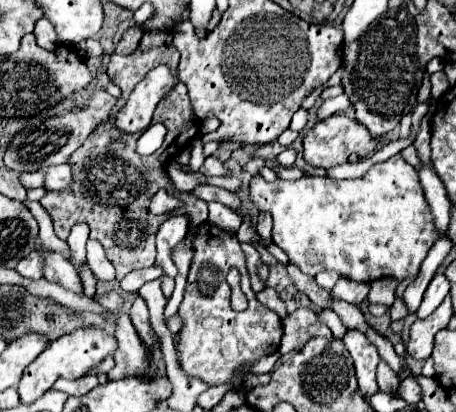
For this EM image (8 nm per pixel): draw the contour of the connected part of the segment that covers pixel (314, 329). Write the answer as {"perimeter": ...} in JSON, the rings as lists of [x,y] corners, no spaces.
{"perimeter":[[[298,308],[296,312],[288,314],[284,320],[282,320],[282,326],[284,326],[284,338],[282,338],[282,344],[280,344],[280,354],[292,354],[292,352],[298,352],[304,348],[304,344],[316,336],[322,336],[326,340],[332,340],[332,330],[324,324],[318,324],[318,322],[312,322],[316,320],[316,314],[308,308]]]}

